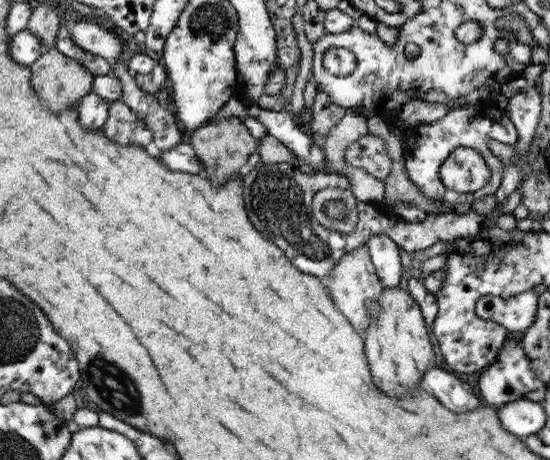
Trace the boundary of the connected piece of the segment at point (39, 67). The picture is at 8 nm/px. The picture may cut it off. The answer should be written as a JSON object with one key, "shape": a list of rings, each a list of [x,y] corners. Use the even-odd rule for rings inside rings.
{"shape":[[[49,48],[30,66],[32,84],[41,100],[53,112],[66,111],[69,107],[77,108],[78,102],[92,92],[94,74],[82,64],[79,64],[65,53],[55,48]]]}

